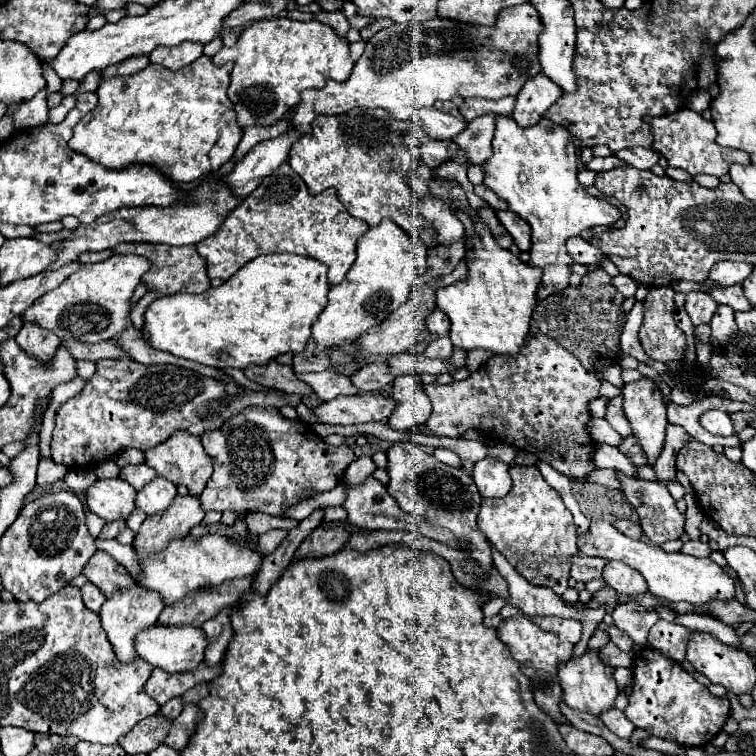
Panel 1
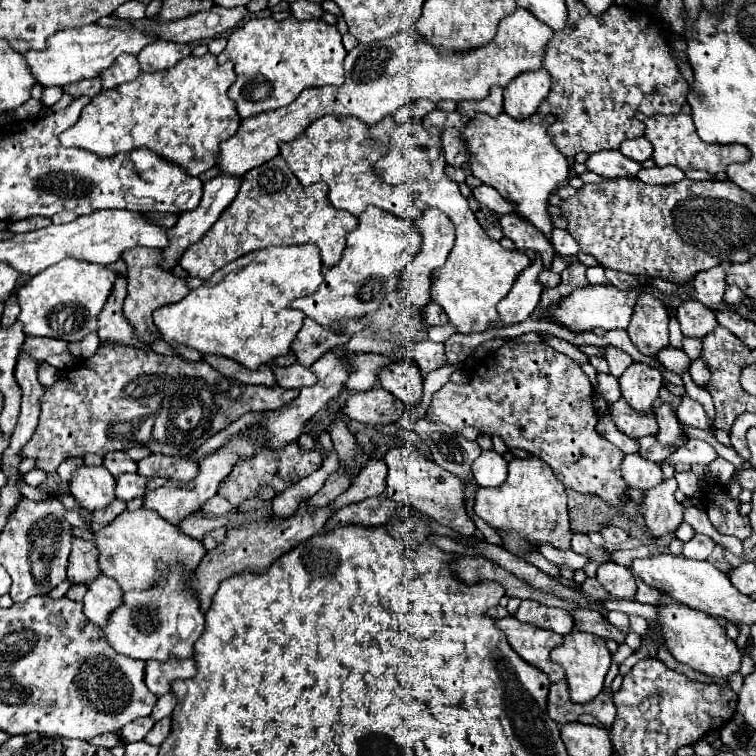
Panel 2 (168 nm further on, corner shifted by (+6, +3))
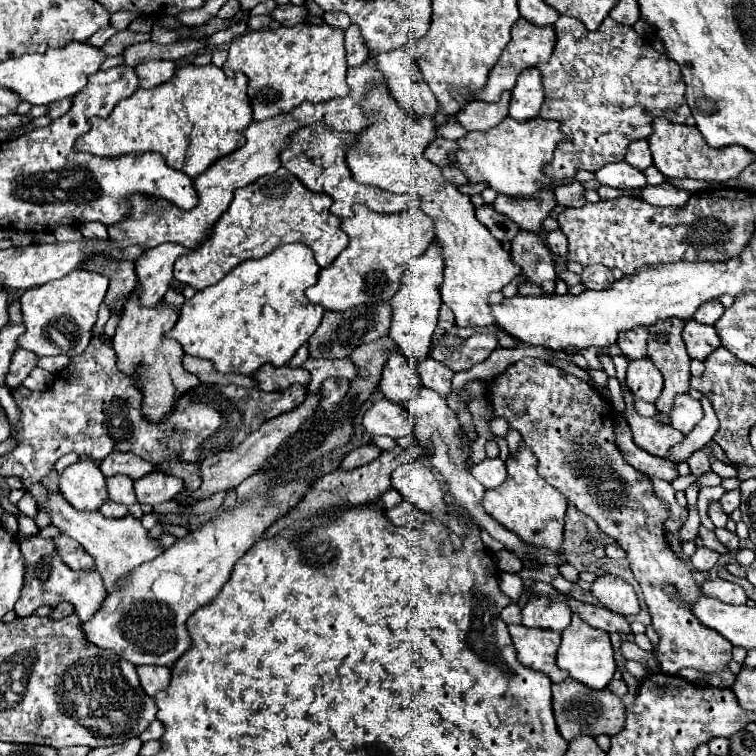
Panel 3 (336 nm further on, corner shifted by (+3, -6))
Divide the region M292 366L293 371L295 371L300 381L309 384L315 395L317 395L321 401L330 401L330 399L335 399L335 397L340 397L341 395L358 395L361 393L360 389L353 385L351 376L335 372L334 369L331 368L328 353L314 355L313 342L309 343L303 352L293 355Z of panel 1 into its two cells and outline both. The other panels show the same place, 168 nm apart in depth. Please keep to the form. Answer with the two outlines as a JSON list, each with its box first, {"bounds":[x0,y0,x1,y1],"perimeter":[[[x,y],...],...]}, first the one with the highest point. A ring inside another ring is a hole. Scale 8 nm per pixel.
[{"bounds":[292,342,331,374],"perimeter":[[[313,342],[308,344],[303,352],[295,353],[292,358],[295,374],[308,372],[324,372],[331,368],[328,353],[314,355]]]},{"bounds":[297,368,360,401],"perimeter":[[[333,368],[324,372],[297,373],[301,382],[309,384],[321,401],[330,401],[341,395],[358,395],[360,389],[355,387],[351,376],[335,372]]]}]

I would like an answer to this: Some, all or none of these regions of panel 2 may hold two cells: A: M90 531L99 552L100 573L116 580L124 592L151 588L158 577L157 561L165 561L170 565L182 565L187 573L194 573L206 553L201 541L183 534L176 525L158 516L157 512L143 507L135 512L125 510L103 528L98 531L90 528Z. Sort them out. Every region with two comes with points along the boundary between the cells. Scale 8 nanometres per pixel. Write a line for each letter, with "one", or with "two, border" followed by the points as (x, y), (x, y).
A: one

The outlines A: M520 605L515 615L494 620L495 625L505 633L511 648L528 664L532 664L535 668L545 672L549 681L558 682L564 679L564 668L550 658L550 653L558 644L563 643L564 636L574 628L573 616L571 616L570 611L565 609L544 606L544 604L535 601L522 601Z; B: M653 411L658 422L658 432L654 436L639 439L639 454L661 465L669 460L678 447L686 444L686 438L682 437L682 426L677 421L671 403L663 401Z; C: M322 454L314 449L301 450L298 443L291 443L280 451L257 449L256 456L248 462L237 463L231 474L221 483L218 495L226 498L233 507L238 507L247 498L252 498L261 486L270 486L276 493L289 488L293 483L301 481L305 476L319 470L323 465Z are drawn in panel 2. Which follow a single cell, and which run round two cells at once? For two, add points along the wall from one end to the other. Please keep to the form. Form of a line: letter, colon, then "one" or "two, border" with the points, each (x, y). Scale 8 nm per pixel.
A: two, border (514, 616), (520, 621), (532, 623), (538, 627), (545, 627), (563, 636)
B: two, border (656, 435), (656, 438), (662, 443), (676, 448)
C: one

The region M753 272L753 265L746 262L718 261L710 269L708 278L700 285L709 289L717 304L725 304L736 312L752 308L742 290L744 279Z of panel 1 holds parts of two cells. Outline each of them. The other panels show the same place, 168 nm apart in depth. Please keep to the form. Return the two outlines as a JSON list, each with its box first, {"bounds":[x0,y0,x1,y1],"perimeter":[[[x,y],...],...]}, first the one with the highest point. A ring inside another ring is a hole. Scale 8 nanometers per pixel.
[{"bounds":[708,261,753,287],"perimeter":[[[718,261],[710,269],[708,278],[718,284],[718,286],[729,287],[730,285],[743,284],[753,272],[753,265],[746,262]]]},{"bounds":[700,278,752,312],"perimeter":[[[707,278],[700,285],[709,289],[710,295],[717,301],[717,304],[729,305],[736,312],[744,312],[752,308],[752,305],[750,305],[749,300],[745,297],[742,290],[742,284],[722,287],[718,286],[713,279]]]}]

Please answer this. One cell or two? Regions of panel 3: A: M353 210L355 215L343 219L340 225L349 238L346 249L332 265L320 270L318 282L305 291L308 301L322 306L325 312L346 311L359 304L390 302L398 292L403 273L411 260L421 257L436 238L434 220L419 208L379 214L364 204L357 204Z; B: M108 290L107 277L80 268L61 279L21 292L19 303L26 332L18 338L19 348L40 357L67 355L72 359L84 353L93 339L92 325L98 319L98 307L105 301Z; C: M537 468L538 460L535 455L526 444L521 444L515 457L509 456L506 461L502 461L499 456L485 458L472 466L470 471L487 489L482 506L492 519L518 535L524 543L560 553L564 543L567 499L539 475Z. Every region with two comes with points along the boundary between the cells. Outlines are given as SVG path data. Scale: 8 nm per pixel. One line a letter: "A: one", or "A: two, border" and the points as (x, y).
A: one
B: one
C: two, border (505, 461), (506, 478), (497, 488), (487, 490)

